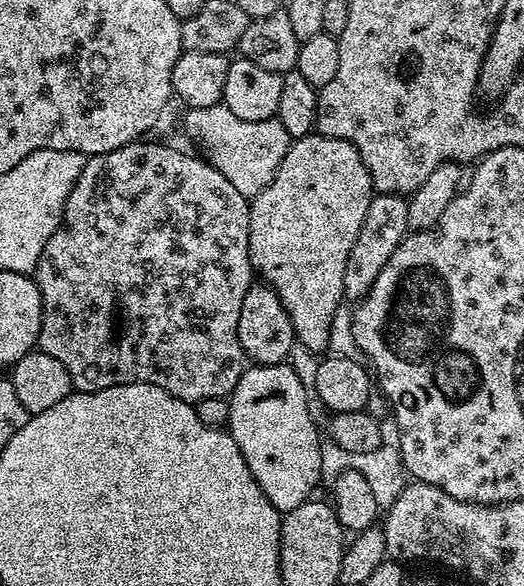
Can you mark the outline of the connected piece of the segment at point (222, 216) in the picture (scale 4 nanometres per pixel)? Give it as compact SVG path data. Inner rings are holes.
M147 142L126 144L117 150L92 156L84 163L81 178L77 178L67 199L59 229L49 242L45 242L45 250L41 250L41 258L33 273L43 307L38 351L49 354L49 358L57 358L57 362L69 370L72 389L81 392L96 392L122 384L152 384L192 406L205 398L230 397L245 371L245 357L237 338L237 318L241 318L241 302L253 283L249 258L251 205L248 197L236 190L229 178L208 164L202 155L190 156L163 144L143 143Z

